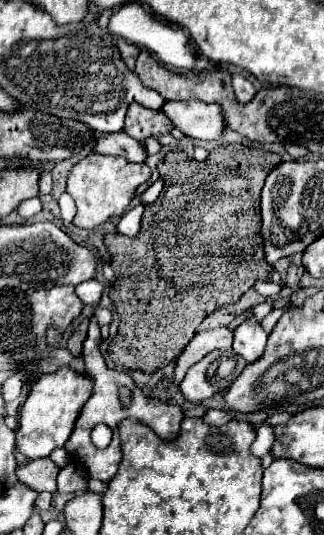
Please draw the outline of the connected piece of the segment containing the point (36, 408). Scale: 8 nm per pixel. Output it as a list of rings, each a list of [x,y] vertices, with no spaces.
[[[63,366],[53,374],[43,374],[31,388],[21,412],[19,412],[19,428],[17,428],[17,450],[27,458],[45,458],[55,448],[65,446],[69,434],[73,432],[73,422],[77,422],[77,414],[81,406],[89,400],[91,390],[89,376],[79,374],[77,370]]]

